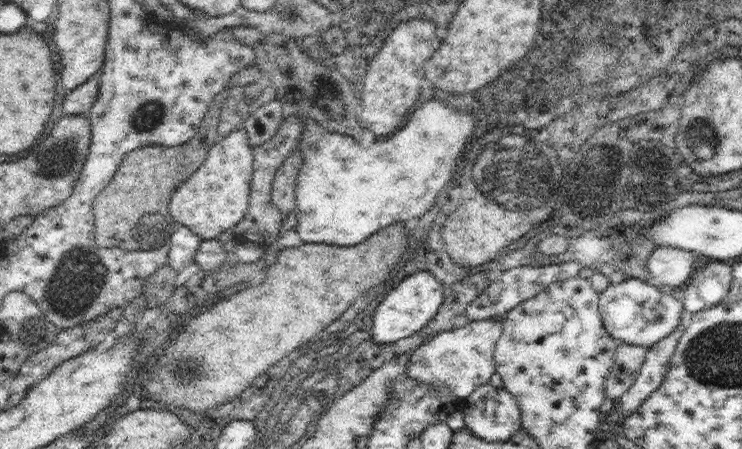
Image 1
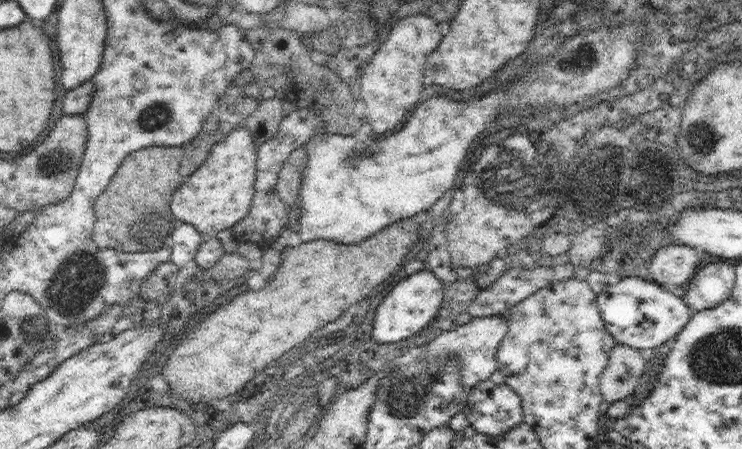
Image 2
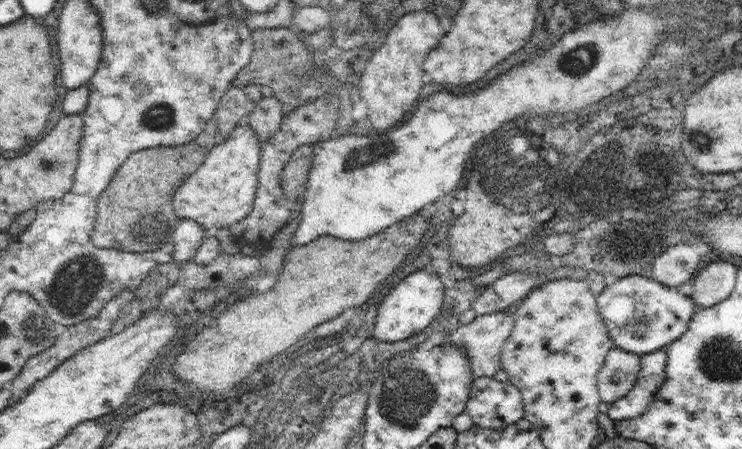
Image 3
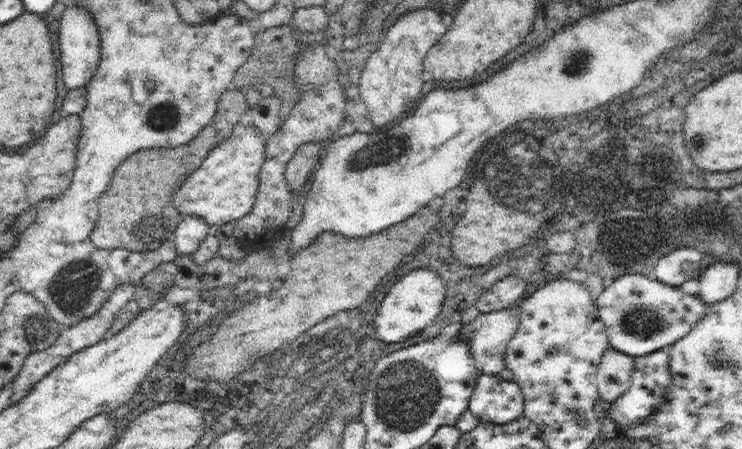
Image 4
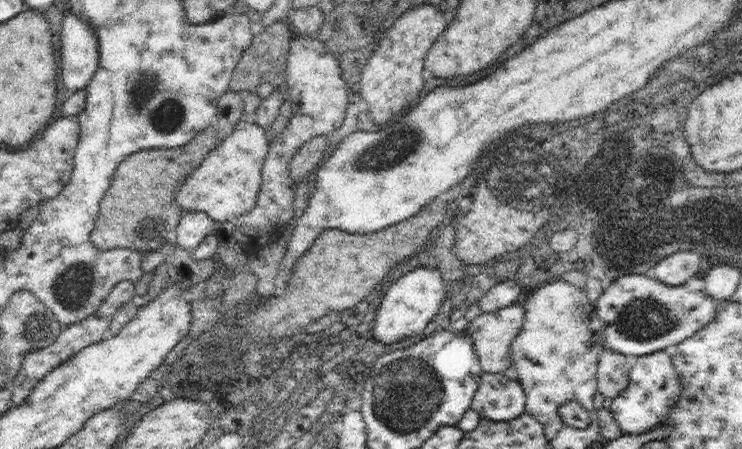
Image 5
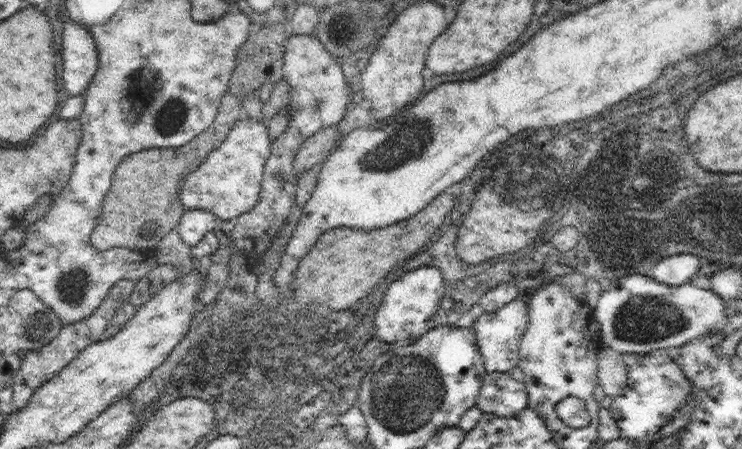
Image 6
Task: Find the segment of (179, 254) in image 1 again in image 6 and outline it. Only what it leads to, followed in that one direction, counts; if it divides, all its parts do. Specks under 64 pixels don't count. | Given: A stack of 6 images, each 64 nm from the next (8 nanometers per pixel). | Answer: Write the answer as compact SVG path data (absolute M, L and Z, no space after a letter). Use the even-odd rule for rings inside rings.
M203 209L185 210L180 219L177 231L182 241L191 248L198 245L208 231L216 226L218 218L210 211Z

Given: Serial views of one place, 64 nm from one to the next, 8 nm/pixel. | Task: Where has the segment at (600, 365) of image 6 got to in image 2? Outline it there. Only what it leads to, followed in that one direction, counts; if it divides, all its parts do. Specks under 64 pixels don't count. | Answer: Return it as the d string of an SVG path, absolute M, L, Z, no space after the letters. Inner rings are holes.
M617 344L612 349L607 367L600 377L603 400L613 403L633 394L651 358L652 349L640 350Z

